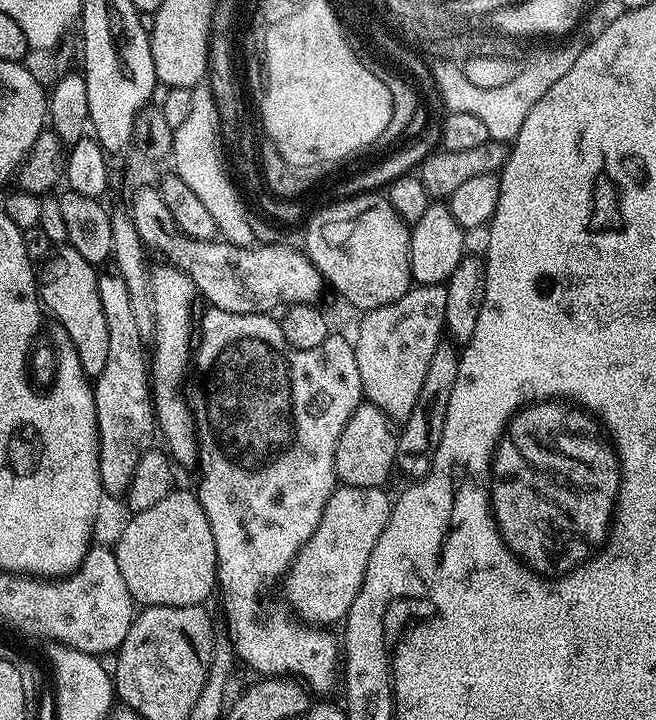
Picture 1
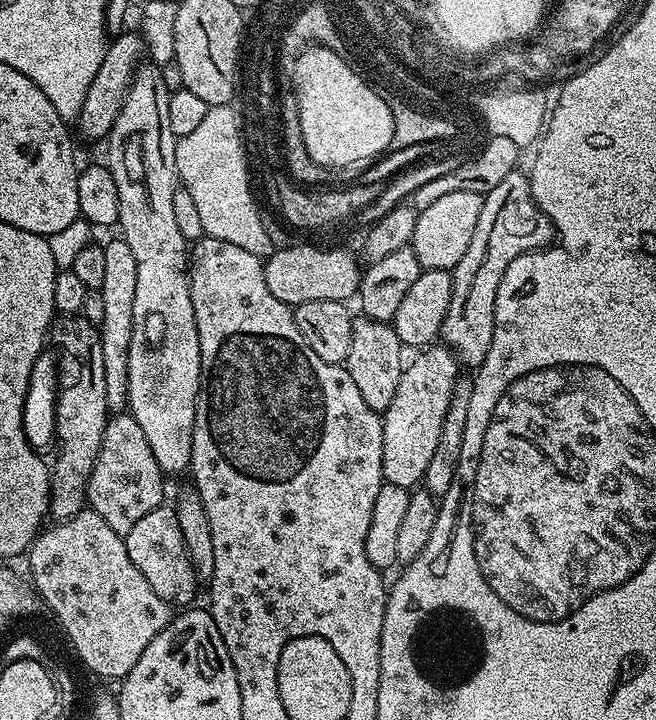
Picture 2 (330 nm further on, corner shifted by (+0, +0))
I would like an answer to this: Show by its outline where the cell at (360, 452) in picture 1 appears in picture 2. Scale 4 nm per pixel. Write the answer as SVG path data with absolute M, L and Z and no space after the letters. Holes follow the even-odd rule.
M425 347L417 355L421 356L403 369L394 398L382 413L382 470L385 481L409 490L415 489L423 481L437 449L454 382L462 372L457 357L447 347L436 347Z

